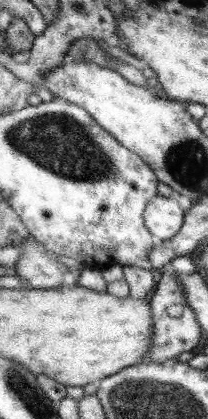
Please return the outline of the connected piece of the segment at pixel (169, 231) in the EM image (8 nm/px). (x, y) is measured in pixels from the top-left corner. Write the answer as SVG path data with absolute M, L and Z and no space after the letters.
M157 195L145 207L145 227L161 242L169 241L184 224L184 212L175 199Z

